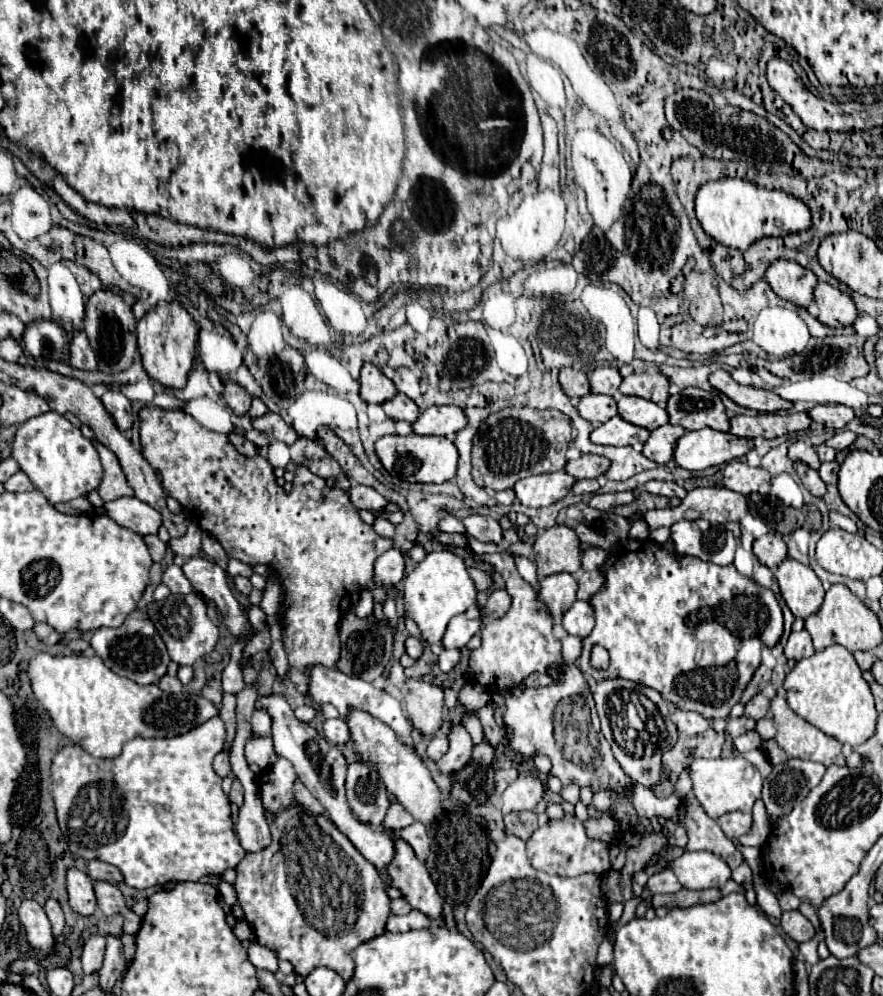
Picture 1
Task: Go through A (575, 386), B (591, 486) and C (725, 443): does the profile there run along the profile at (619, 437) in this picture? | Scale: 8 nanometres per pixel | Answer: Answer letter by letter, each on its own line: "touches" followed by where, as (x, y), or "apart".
A: apart
B: apart
C: apart

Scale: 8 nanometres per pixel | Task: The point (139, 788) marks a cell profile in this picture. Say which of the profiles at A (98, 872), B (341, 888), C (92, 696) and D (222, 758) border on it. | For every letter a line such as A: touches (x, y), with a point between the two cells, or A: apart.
A: touches (109, 863)
B: touches (240, 860)
C: touches (137, 737)
D: touches (213, 767)

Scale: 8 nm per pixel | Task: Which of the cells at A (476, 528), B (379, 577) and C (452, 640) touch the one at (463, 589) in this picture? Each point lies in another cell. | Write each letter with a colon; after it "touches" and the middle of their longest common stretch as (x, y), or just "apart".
A: apart
B: touches (403, 576)
C: touches (452, 618)

